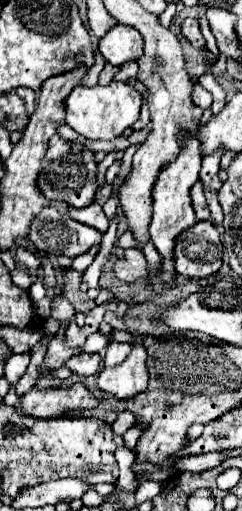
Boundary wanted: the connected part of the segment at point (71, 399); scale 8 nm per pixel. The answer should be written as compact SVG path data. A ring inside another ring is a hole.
M74 383L60 389L32 387L22 397L22 411L32 417L58 417L72 409L96 409L100 401L88 391L84 383Z

